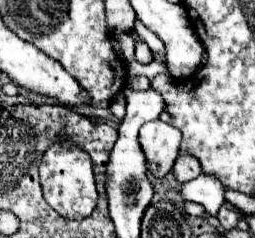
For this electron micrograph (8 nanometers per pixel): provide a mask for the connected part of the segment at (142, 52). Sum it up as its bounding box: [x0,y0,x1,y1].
[135,39,153,63]

